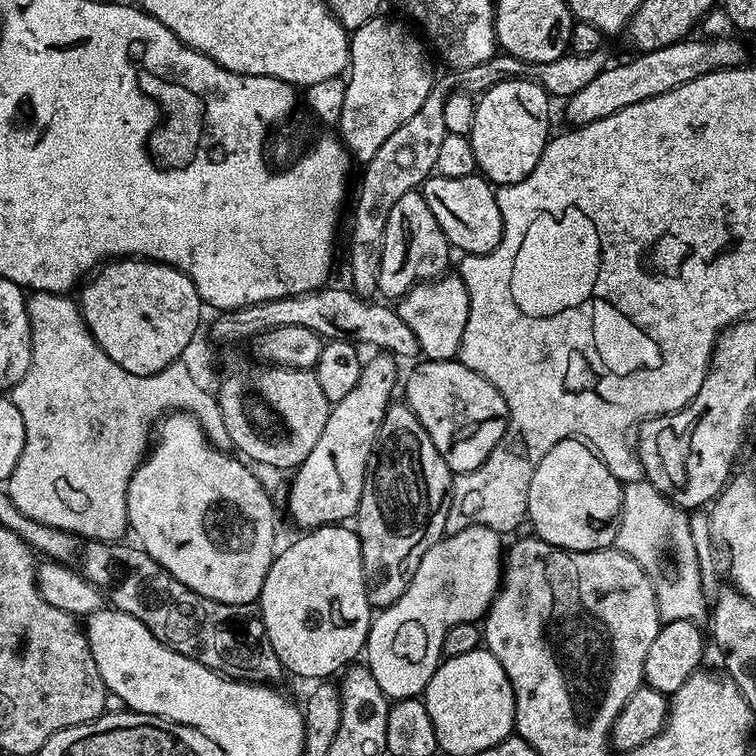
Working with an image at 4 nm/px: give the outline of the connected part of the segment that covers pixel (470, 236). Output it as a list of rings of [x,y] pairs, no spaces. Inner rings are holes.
[[[433,174],[424,181],[422,191],[426,206],[430,206],[430,214],[434,214],[453,249],[461,248],[461,253],[477,256],[490,254],[498,246],[504,233],[504,219],[502,210],[498,210],[496,188],[483,176],[473,174],[466,178],[446,178]]]

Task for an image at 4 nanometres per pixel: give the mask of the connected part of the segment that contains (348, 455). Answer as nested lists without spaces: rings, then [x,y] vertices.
[[[376,354],[373,360],[364,360],[362,374],[358,374],[358,382],[350,389],[350,394],[342,398],[342,402],[331,405],[326,418],[326,430],[318,437],[318,442],[310,454],[295,469],[292,489],[288,492],[288,512],[300,530],[315,530],[327,524],[344,524],[355,517],[358,502],[362,498],[362,486],[368,469],[368,459],[372,456],[372,447],[376,445],[378,430],[384,421],[388,405],[393,403],[392,391],[397,391],[396,364],[397,357],[387,354]]]

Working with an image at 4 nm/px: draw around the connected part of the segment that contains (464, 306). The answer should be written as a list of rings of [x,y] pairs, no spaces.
[[[445,274],[423,284],[415,284],[395,305],[396,313],[414,330],[421,353],[430,360],[457,359],[466,318],[470,314],[470,298],[459,274]]]

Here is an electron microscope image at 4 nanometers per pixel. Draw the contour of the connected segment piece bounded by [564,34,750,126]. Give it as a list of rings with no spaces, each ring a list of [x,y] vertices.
[[[728,35],[703,38],[704,40],[685,38],[658,50],[633,55],[633,60],[628,60],[625,64],[616,64],[613,68],[612,65],[606,66],[602,74],[598,74],[598,78],[592,79],[587,86],[582,86],[578,94],[567,97],[565,118],[572,126],[593,124],[595,120],[618,114],[618,110],[626,106],[634,106],[634,102],[646,102],[646,98],[654,98],[686,82],[694,82],[694,78],[702,78],[706,74],[727,68],[741,68],[743,64],[749,63],[748,48],[742,41]]]

